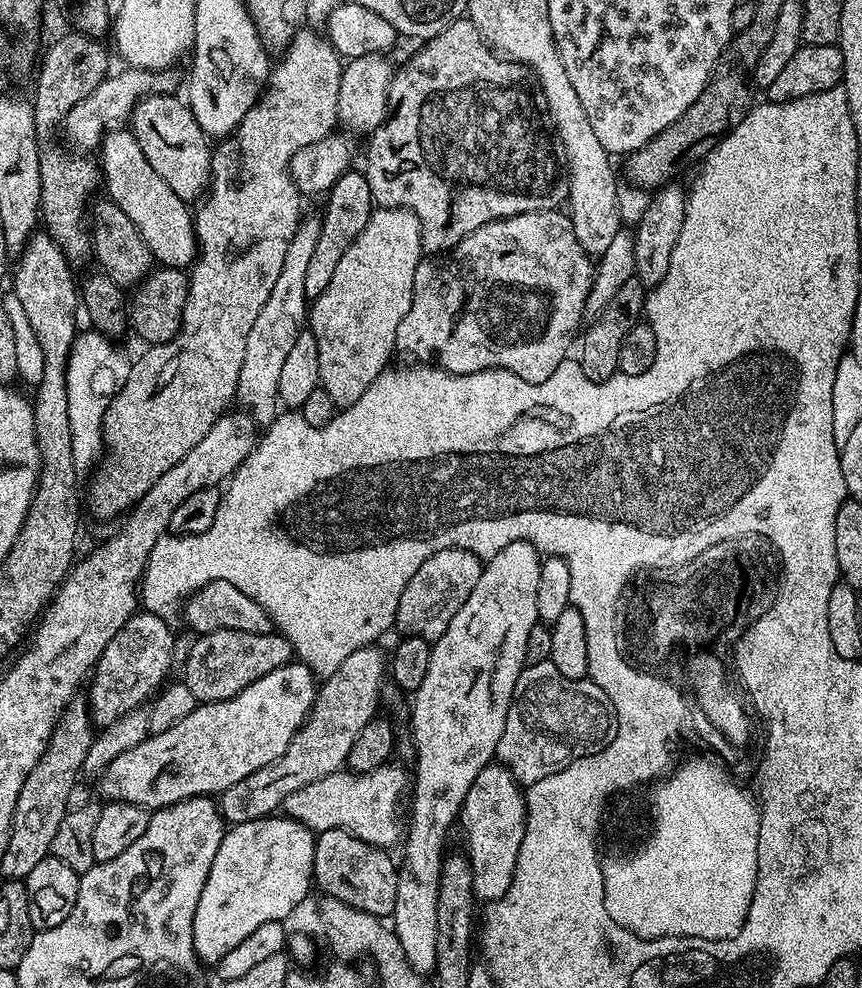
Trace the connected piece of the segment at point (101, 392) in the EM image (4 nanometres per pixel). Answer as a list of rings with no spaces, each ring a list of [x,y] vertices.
[[[81,331],[77,335],[76,341],[72,343],[72,349],[68,355],[68,365],[66,366],[66,410],[70,414],[70,438],[74,450],[74,466],[77,473],[80,474],[89,473],[101,459],[104,448],[104,415],[110,406],[110,402],[118,394],[118,390],[122,390],[130,367],[129,357],[124,357],[112,345],[115,343],[109,337],[105,336],[103,332],[87,331]]]

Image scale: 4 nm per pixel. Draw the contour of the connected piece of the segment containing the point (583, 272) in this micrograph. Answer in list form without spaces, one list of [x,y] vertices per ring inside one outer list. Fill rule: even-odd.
[[[541,210],[539,212],[527,212],[517,216],[508,216],[505,220],[492,220],[489,224],[478,226],[469,236],[464,236],[462,242],[458,242],[453,248],[448,249],[443,254],[428,254],[418,262],[418,270],[414,270],[414,294],[410,302],[410,310],[406,310],[406,318],[402,318],[400,329],[396,335],[397,349],[402,353],[409,352],[412,358],[420,362],[431,361],[435,367],[445,368],[448,372],[470,373],[470,338],[476,338],[478,348],[488,350],[498,350],[498,360],[502,366],[508,366],[508,372],[518,374],[526,382],[546,382],[554,370],[558,370],[560,363],[569,355],[568,347],[572,344],[572,339],[577,339],[584,320],[584,307],[586,298],[590,294],[592,285],[592,274],[594,271],[593,257],[582,250],[578,238],[574,238],[572,229],[572,217],[560,210]],[[488,322],[496,322],[492,328]]]

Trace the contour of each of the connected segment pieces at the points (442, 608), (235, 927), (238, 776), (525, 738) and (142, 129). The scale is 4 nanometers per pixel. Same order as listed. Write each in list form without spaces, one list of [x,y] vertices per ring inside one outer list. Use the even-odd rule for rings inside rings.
[[[443,548],[430,554],[430,558],[426,558],[418,570],[414,570],[414,578],[410,578],[402,590],[395,627],[401,628],[404,636],[417,636],[434,642],[446,634],[450,618],[462,610],[462,602],[466,602],[466,598],[470,598],[470,590],[478,586],[478,578],[483,569],[481,557],[475,556],[469,548]]]
[[[283,814],[263,816],[254,822],[234,824],[225,831],[222,838],[222,846],[218,846],[218,854],[214,854],[214,866],[210,866],[210,874],[206,874],[206,882],[202,886],[202,898],[198,898],[198,910],[194,910],[194,950],[196,951],[196,958],[201,965],[214,966],[217,964],[231,948],[239,946],[251,932],[258,930],[258,926],[263,926],[266,922],[274,922],[275,920],[287,921],[287,916],[307,898],[308,887],[310,889],[313,887],[312,863],[314,862],[315,845],[316,836],[312,831],[306,826],[302,826],[302,822],[292,820],[289,816]]]
[[[289,662],[278,670],[270,670],[258,682],[246,686],[234,698],[219,700],[213,704],[197,703],[196,708],[178,726],[170,726],[162,734],[149,734],[138,746],[118,754],[116,758],[98,777],[100,792],[105,801],[137,804],[140,808],[155,810],[176,804],[179,800],[189,800],[195,796],[215,797],[230,790],[234,782],[242,782],[242,778],[250,778],[254,770],[262,770],[262,766],[270,766],[282,754],[286,754],[286,746],[294,738],[294,734],[304,724],[312,704],[316,701],[318,676],[299,662]]]
[[[551,660],[528,664],[514,686],[506,730],[498,738],[496,760],[510,770],[517,784],[527,786],[558,774],[578,758],[606,750],[617,730],[614,702],[593,680],[566,678]]]
[[[153,94],[144,97],[134,106],[130,130],[146,154],[146,162],[158,170],[158,178],[185,202],[196,202],[205,195],[212,174],[212,148],[209,137],[204,135],[192,117],[192,109],[183,99],[173,94]]]

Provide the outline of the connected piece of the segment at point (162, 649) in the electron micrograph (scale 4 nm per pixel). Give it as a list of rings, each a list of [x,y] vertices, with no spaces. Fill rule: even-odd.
[[[140,610],[124,623],[122,630],[118,630],[114,638],[110,638],[87,685],[86,703],[92,714],[93,725],[114,723],[123,715],[147,705],[155,697],[165,683],[164,675],[176,652],[176,640],[168,628],[171,628],[169,621],[152,612]]]

